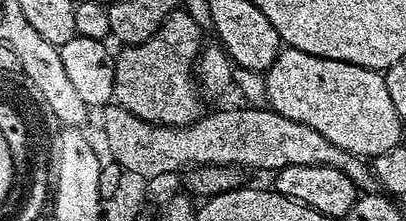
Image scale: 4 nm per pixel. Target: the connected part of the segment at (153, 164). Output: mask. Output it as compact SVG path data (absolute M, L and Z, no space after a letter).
M109 103L103 106L102 113L104 118L101 119L100 125L104 128L104 141L108 144L108 153L113 162L119 165L125 174L133 173L135 176L142 176L145 179L152 179L152 177L164 177L167 173L179 174L181 171L187 170L189 167L198 165L234 165L241 170L249 171L248 169L269 169L275 171L277 169L285 169L286 167L334 167L338 171L342 171L346 175L346 179L353 181L357 190L364 193L377 192L378 186L376 184L376 177L372 174L371 164L365 158L355 157L350 151L346 151L342 147L338 147L334 143L330 143L330 139L326 139L326 135L320 134L319 131L314 131L314 127L306 127L306 123L294 123L294 119L286 119L286 115L275 113L270 107L243 107L244 109L220 109L217 113L205 112L197 121L192 122L191 125L183 127L173 127L171 125L155 125L149 121L138 119L138 115L134 115L130 111L126 111L121 105Z

